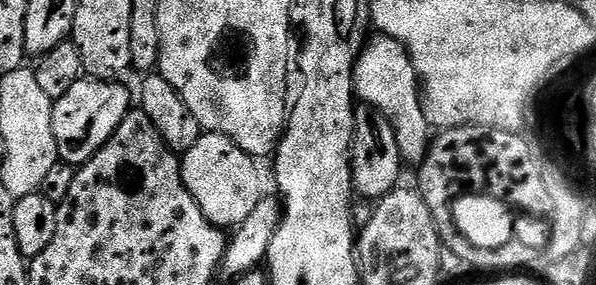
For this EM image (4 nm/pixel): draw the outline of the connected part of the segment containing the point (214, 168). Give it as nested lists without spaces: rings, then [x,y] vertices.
[[[204,132],[198,142],[194,142],[194,146],[183,153],[180,173],[186,190],[190,190],[194,202],[198,202],[208,221],[217,228],[232,230],[254,214],[254,206],[258,206],[262,199],[260,172],[256,164],[257,161],[242,151],[229,136]]]

